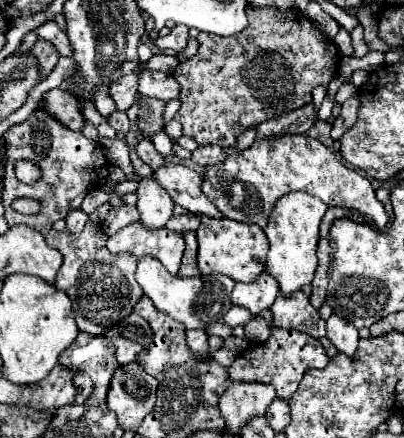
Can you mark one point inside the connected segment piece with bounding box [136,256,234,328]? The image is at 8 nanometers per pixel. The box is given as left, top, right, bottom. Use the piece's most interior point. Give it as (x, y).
(198, 302)

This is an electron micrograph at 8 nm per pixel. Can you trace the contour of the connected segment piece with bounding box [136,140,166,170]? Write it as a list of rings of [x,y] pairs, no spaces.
[[[142,140],[138,146],[136,146],[136,152],[138,156],[152,168],[152,170],[158,170],[162,164],[166,164],[166,160],[156,152],[154,144],[150,140]]]

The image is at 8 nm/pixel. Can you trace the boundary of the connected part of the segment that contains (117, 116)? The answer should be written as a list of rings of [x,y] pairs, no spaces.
[[[114,112],[114,114],[108,118],[108,122],[110,122],[112,128],[116,128],[116,130],[122,132],[122,134],[128,134],[128,132],[130,132],[130,120],[128,120],[126,112]]]

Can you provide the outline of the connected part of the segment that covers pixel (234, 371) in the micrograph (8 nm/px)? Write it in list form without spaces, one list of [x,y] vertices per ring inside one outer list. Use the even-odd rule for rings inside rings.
[[[272,328],[272,336],[264,344],[264,348],[254,344],[254,348],[250,346],[250,348],[242,350],[242,354],[228,368],[228,374],[230,374],[230,380],[258,380],[258,382],[272,384],[278,392],[278,398],[288,402],[290,396],[294,394],[294,390],[298,388],[304,372],[310,368],[326,366],[326,360],[328,360],[328,356],[324,354],[324,348],[318,340],[306,336],[298,330],[292,332],[292,330]]]

